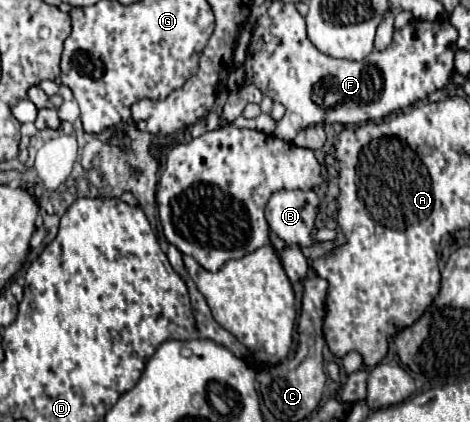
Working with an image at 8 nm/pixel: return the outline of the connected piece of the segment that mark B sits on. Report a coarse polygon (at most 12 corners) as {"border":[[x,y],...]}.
{"border":[[277,191],[265,217],[287,245],[311,247],[315,191]]}

